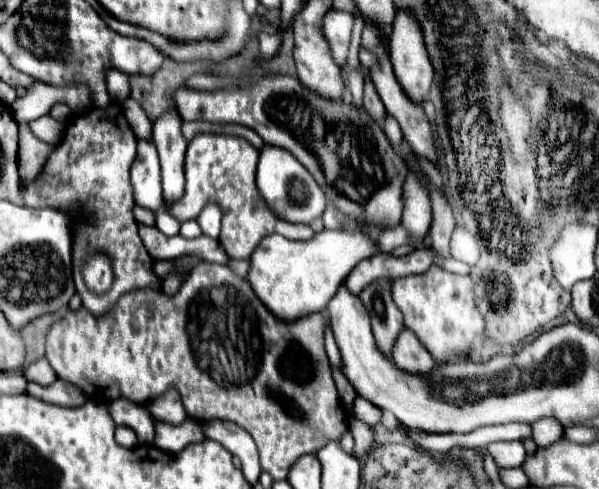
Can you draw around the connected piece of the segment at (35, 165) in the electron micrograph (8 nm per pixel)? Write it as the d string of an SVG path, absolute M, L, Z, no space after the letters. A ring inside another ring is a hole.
M28 125L18 127L18 173L24 185L30 185L40 175L48 155L56 149L52 143L44 143L32 135Z

